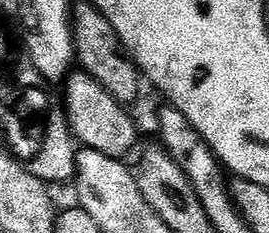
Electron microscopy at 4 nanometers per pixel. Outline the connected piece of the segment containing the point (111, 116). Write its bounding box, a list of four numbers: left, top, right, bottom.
[62,69,139,160]

